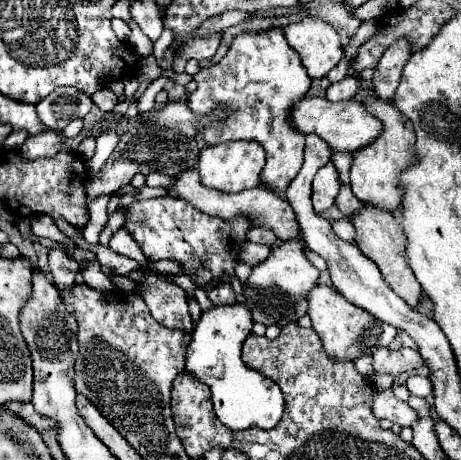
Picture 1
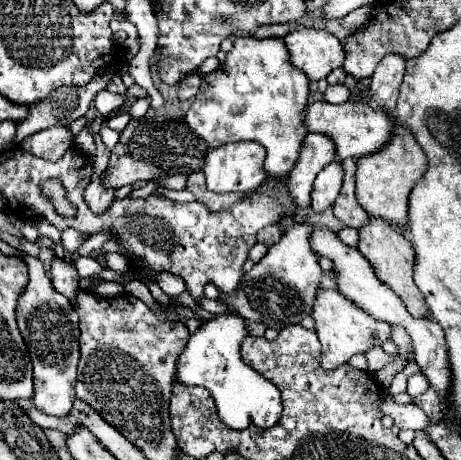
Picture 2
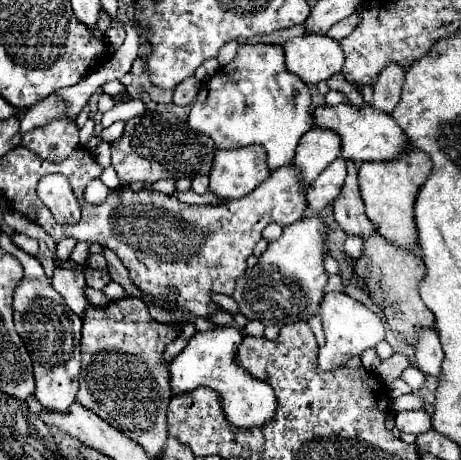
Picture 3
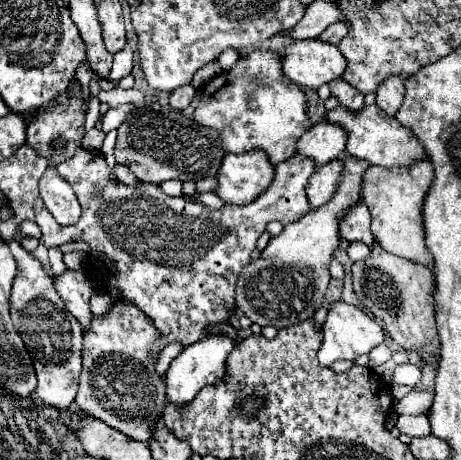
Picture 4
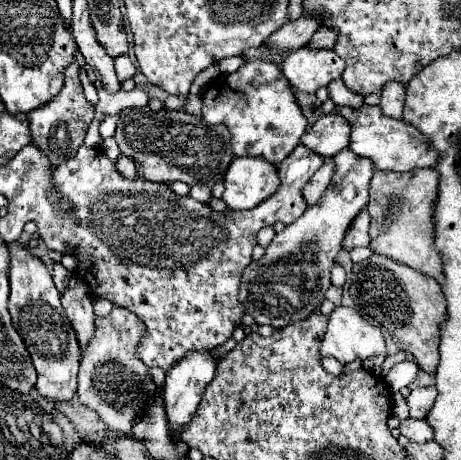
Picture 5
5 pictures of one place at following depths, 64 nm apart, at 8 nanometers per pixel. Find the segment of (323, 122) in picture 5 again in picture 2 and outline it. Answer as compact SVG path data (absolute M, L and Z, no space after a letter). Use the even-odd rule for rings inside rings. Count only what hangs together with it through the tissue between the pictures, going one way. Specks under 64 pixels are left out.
M308 132L300 148L300 158L290 172L290 192L298 210L310 208L310 192L318 172L336 160L336 146L328 136Z

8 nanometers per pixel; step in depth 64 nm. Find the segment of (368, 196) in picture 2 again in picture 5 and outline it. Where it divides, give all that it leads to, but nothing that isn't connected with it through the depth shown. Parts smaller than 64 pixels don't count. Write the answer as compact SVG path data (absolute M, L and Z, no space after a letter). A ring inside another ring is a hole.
M420 168L420 170L412 170L412 172L404 172L404 174L376 170L372 184L370 184L370 204L368 204L368 214L372 218L372 222L370 222L370 248L372 248L372 252L376 252L380 256L388 256L404 266L410 266L428 278L440 280L444 276L442 256L434 248L436 196L438 196L438 172L434 168Z

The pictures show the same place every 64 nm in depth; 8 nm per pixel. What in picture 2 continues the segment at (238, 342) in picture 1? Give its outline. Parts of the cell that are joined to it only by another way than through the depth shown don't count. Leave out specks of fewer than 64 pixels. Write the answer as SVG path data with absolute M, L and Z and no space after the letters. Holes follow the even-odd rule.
M220 314L216 320L204 322L198 332L194 332L178 356L176 362L176 382L188 386L204 386L212 392L220 420L234 428L244 430L248 426L272 428L280 420L282 398L280 390L260 376L256 370L246 366L240 358L240 344L248 336L242 316Z

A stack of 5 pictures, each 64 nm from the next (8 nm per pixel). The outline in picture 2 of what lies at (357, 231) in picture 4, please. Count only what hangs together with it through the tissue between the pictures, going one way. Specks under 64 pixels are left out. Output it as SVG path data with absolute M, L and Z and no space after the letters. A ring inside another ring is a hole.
M342 160L342 168L346 174L344 174L342 190L332 204L334 216L344 226L360 230L362 226L368 224L368 214L364 212L364 208L360 208L356 194L354 194L356 192L356 160Z

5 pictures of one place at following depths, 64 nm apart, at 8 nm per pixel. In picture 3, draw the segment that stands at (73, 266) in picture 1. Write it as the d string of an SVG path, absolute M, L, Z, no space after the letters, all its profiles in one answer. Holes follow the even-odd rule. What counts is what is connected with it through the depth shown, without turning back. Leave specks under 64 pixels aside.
M56 268L52 276L52 286L66 300L70 310L76 312L80 318L84 318L84 312L88 308L86 294L84 294L86 288L84 274L72 268Z

